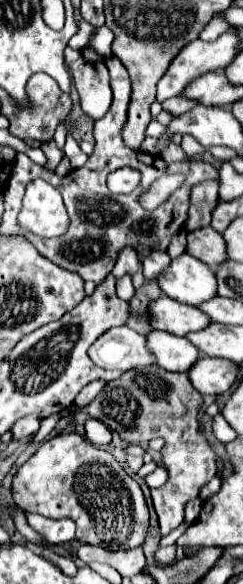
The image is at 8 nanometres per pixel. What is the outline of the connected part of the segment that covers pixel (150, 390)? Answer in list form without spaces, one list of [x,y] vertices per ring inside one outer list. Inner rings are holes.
[[[158,364],[124,372],[120,378],[108,382],[104,390],[84,408],[84,412],[92,418],[102,416],[102,422],[116,430],[124,440],[138,442],[156,436],[166,440],[162,448],[162,462],[168,470],[168,479],[163,486],[150,490],[162,536],[170,534],[184,522],[186,504],[196,500],[200,496],[200,488],[216,476],[214,452],[198,434],[200,408],[200,392],[194,390],[188,376],[180,372],[166,372]]]

